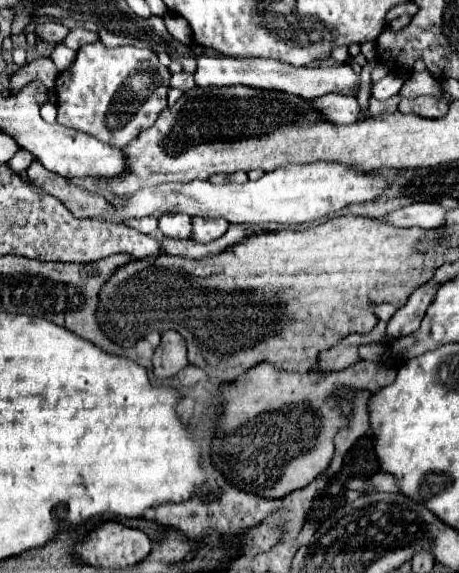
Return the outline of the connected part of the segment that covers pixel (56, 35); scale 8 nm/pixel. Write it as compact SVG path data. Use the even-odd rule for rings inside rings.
M46 23L46 25L38 25L38 29L36 29L36 35L46 43L50 43L50 41L62 43L68 33L70 33L70 29L64 27L62 23Z

